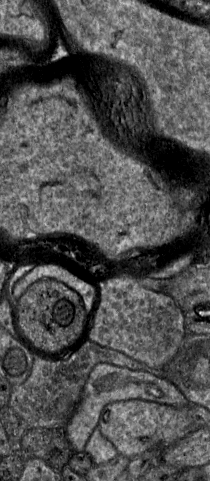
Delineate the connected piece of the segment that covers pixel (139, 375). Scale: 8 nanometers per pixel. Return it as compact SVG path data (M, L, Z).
M98 363L91 370L83 389L82 398L73 415L63 428L74 453L83 452L93 430L98 427L104 407L116 401L142 399L183 408L189 405L181 391L165 377L155 375L157 371L149 369L131 370L109 363Z

